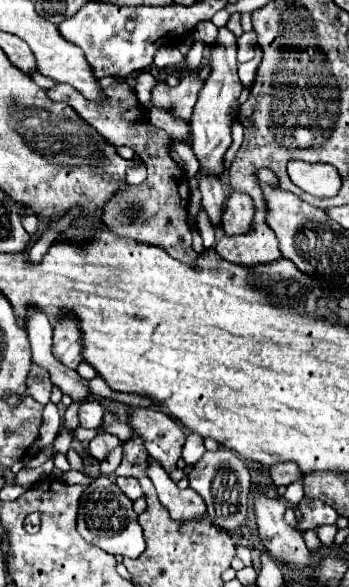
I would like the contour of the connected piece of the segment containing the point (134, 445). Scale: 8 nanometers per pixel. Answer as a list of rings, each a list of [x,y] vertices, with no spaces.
[[[133,432],[133,438],[123,442],[121,448],[123,448],[123,458],[121,458],[121,464],[115,470],[115,474],[117,476],[133,476],[137,480],[145,478],[149,454],[143,446],[143,438],[139,438],[139,434]]]

